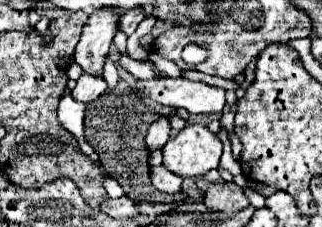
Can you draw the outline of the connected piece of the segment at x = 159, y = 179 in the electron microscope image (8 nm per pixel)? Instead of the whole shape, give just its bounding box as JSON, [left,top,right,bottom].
[152,165,182,193]

